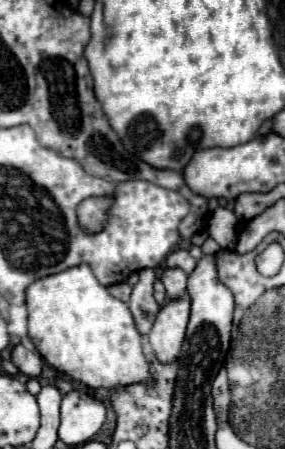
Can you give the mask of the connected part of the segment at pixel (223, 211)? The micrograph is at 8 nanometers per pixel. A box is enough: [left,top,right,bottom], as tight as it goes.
[207,208,237,250]

